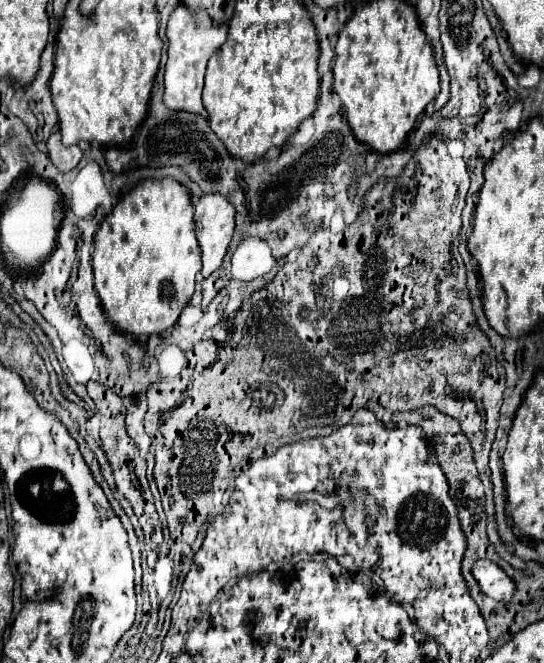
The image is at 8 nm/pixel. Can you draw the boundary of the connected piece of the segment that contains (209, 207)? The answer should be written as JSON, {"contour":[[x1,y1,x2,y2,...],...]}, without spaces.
{"contour":[[204,195,194,213,196,237,202,249,202,277,216,271,234,231,234,207,222,195]]}

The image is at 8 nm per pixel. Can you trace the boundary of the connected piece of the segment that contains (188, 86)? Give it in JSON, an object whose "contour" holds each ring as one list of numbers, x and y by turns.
{"contour":[[178,5,168,21,168,61,164,73,164,105,176,111,188,111,196,115,206,115,202,105,202,87,204,87,204,71,212,53,226,39,226,25,212,25,204,17,196,17,188,11,188,7]]}

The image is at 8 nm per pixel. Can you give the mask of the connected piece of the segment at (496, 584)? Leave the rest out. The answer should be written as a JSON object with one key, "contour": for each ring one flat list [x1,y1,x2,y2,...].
{"contour":[[480,559,472,563,472,575,480,585,480,591,496,601,512,599,516,587,514,581,492,561]]}

